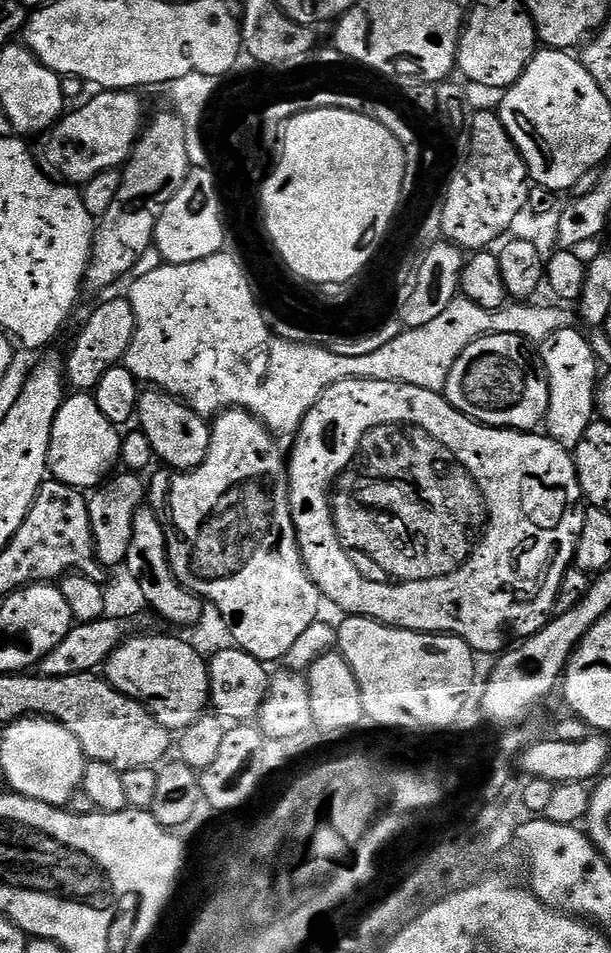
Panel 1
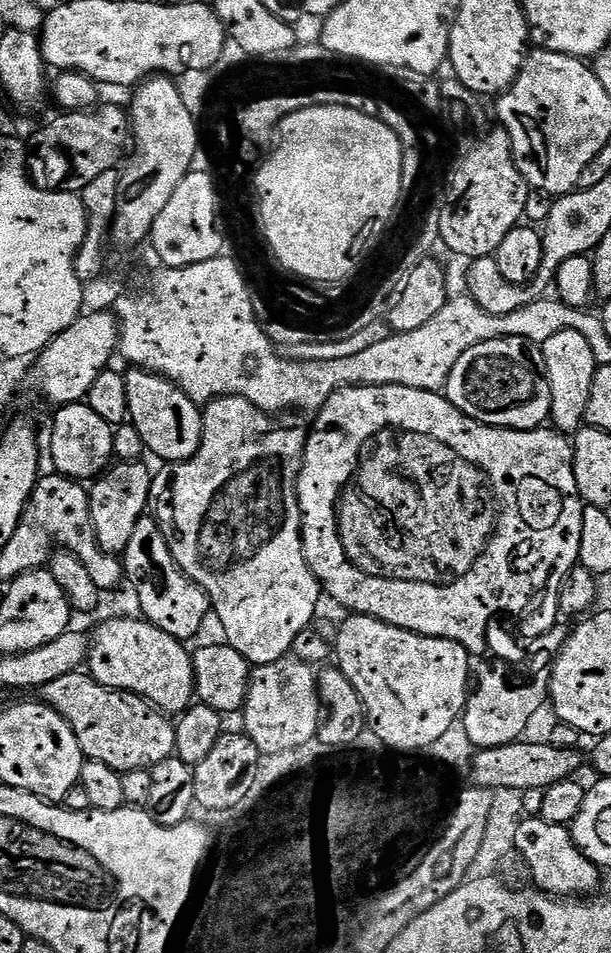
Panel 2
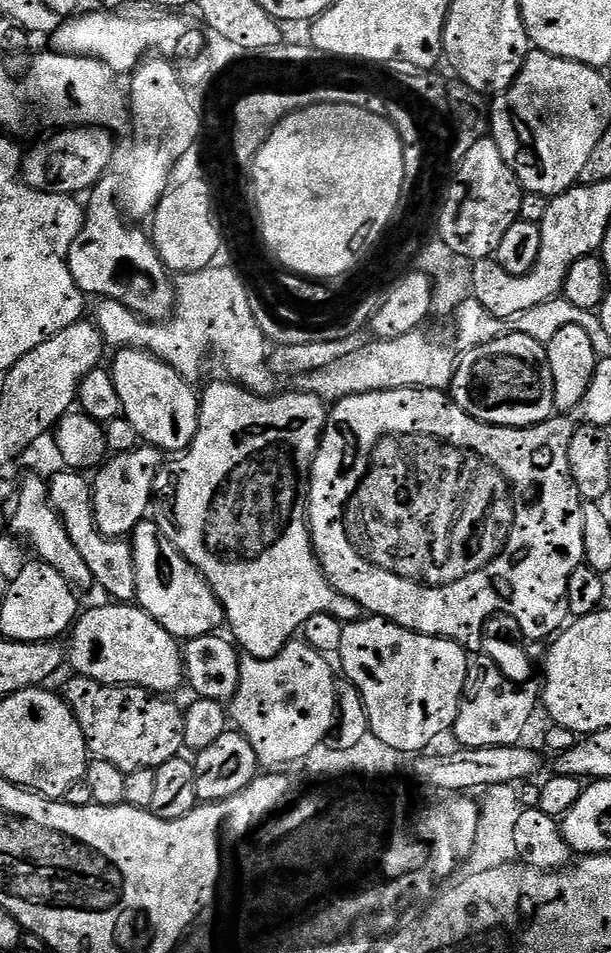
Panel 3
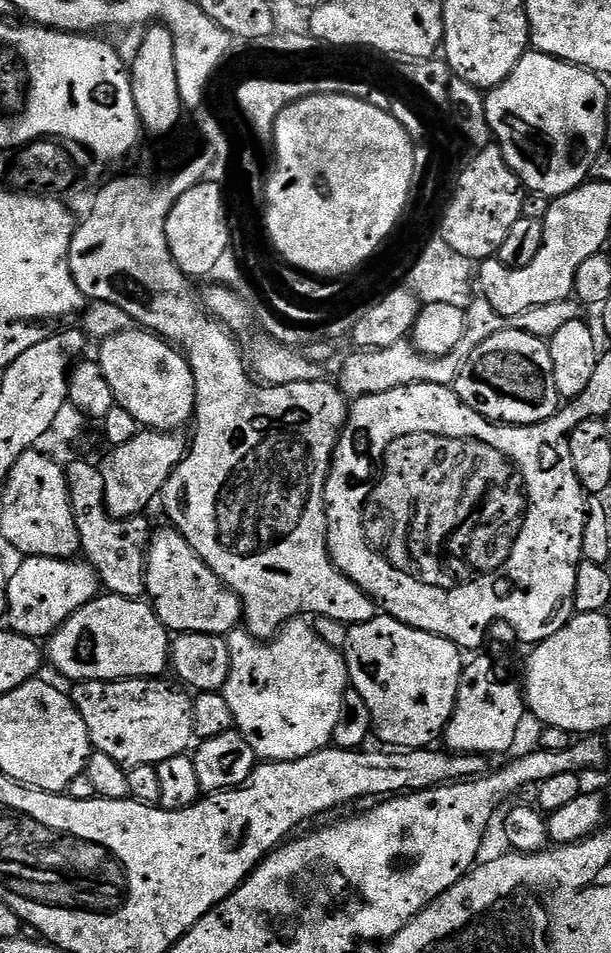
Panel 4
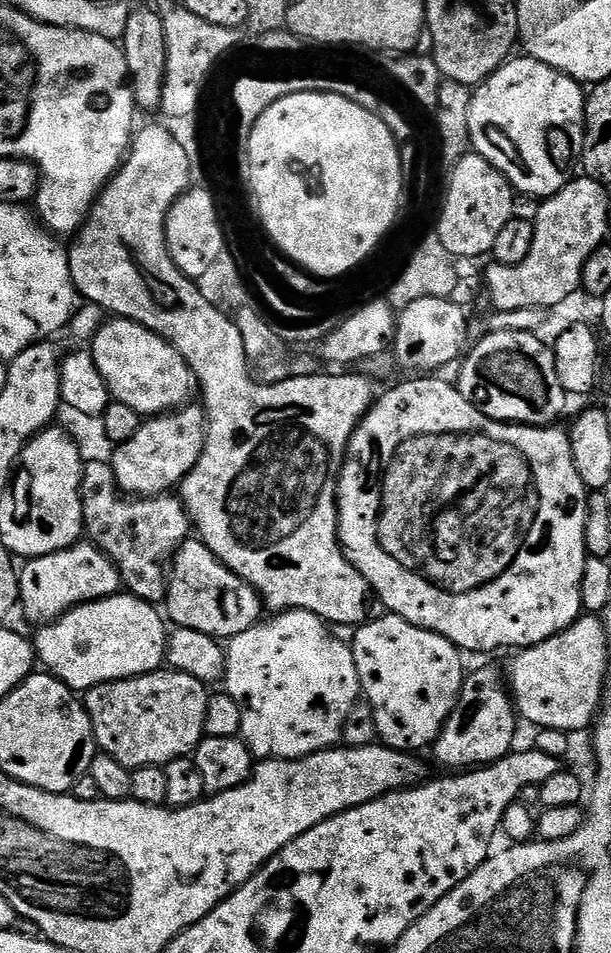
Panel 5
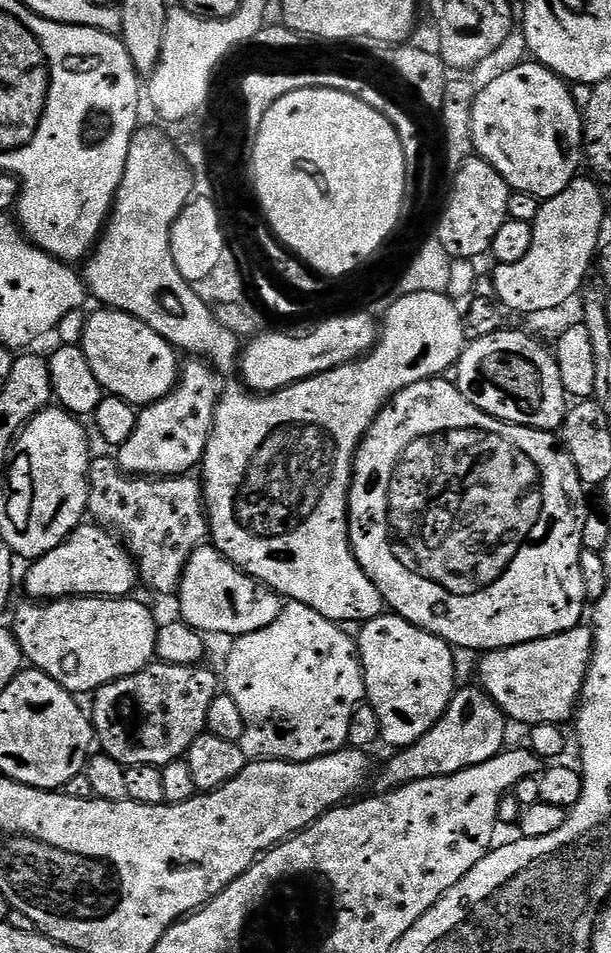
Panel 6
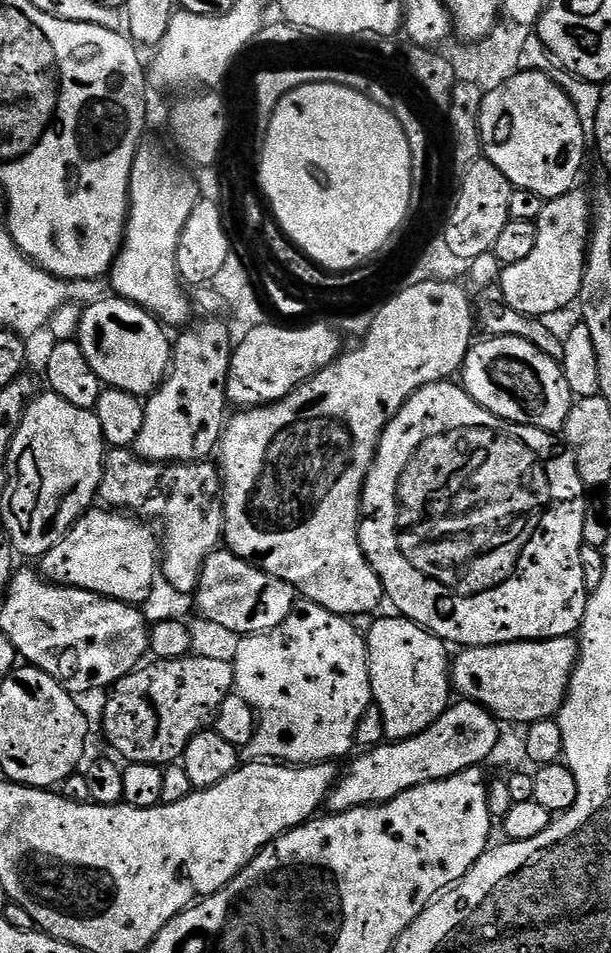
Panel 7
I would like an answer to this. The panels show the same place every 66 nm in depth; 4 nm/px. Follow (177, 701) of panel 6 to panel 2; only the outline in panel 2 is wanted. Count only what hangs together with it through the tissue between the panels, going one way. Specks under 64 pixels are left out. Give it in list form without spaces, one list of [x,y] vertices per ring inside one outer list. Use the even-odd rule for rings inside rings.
[[[81,670],[62,674],[62,678],[54,678],[42,690],[43,699],[55,712],[62,714],[74,730],[78,742],[82,746],[85,757],[98,762],[106,762],[118,773],[130,770],[151,770],[158,766],[158,762],[166,762],[166,758],[173,756],[176,750],[176,726],[173,717],[161,708],[133,692],[121,692],[118,688],[102,686],[91,674]]]

